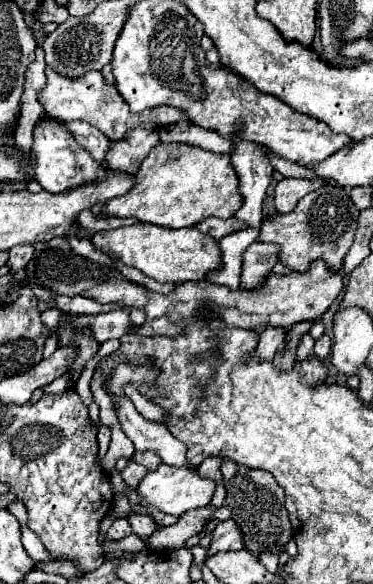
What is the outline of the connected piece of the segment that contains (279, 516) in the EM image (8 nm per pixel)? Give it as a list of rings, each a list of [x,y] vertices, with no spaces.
[[[226,459],[222,463],[222,473],[224,487],[228,493],[226,505],[232,511],[232,519],[240,525],[244,533],[246,549],[250,549],[254,555],[260,555],[262,551],[278,553],[280,547],[284,547],[286,541],[292,537],[292,527],[284,509],[284,489],[276,483],[272,473],[238,465],[232,459]]]

